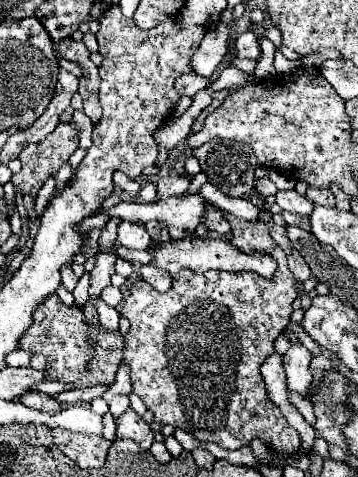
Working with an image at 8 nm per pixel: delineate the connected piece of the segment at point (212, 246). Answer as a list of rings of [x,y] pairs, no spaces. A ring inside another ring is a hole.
[[[188,236],[184,240],[172,240],[168,244],[156,246],[154,250],[150,250],[150,254],[154,256],[154,266],[168,270],[170,274],[178,274],[180,270],[188,268],[192,272],[206,272],[206,270],[224,270],[224,272],[254,272],[262,278],[272,278],[276,272],[276,260],[266,254],[266,252],[254,252],[254,254],[244,254],[242,250],[234,248],[234,244],[230,240],[224,238],[216,238],[216,240],[202,240],[196,236]]]

